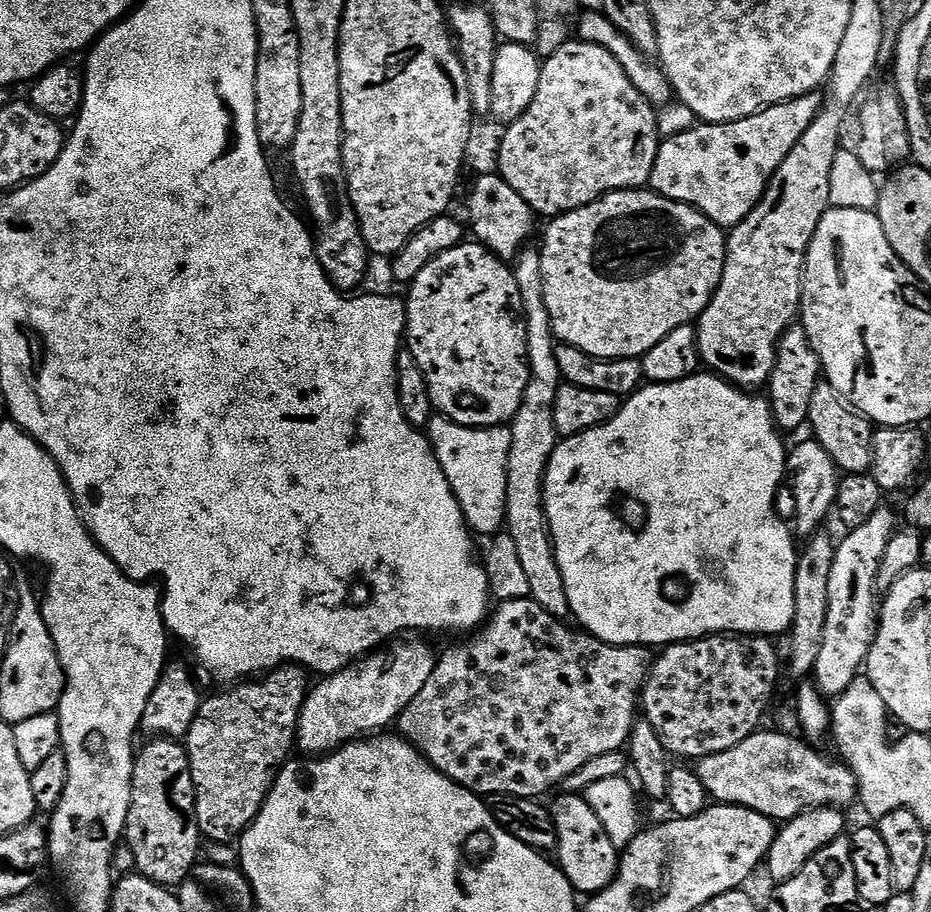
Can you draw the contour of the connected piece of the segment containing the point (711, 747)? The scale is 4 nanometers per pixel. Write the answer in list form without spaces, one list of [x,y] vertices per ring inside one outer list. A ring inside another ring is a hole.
[[[721,634],[686,640],[683,644],[669,643],[664,653],[655,657],[652,671],[642,689],[642,716],[654,726],[654,734],[673,757],[685,756],[688,762],[701,760],[710,754],[722,754],[730,746],[751,736],[761,727],[760,719],[772,700],[772,691],[782,676],[782,660],[767,636]]]

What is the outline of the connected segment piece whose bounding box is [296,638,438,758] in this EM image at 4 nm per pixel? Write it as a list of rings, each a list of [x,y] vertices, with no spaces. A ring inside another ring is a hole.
[[[408,638],[405,644],[396,644],[400,642],[392,642],[387,646],[381,647],[379,650],[359,659],[354,664],[348,665],[348,667],[338,670],[333,676],[323,677],[319,681],[320,685],[313,687],[309,691],[308,697],[304,700],[304,705],[300,711],[300,717],[298,718],[298,726],[296,727],[296,748],[299,751],[304,751],[301,753],[307,754],[312,758],[319,758],[327,753],[335,752],[337,748],[344,747],[345,744],[350,744],[354,740],[359,740],[361,738],[367,738],[373,734],[383,733],[385,730],[397,723],[402,713],[406,710],[406,706],[410,706],[410,702],[414,702],[414,698],[418,698],[418,693],[422,691],[422,686],[426,686],[426,682],[430,679],[430,674],[434,674],[434,666],[438,659],[437,653],[431,652],[426,645],[423,644],[423,639],[420,638]]]

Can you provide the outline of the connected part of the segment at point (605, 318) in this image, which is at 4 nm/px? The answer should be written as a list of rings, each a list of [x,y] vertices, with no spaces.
[[[625,190],[623,192],[607,192],[605,196],[582,206],[573,212],[565,212],[551,221],[552,224],[544,232],[544,244],[539,245],[542,258],[542,286],[544,287],[544,301],[546,310],[550,310],[550,322],[552,334],[562,344],[569,344],[594,358],[603,360],[630,360],[643,358],[648,351],[670,330],[678,330],[678,326],[692,324],[704,312],[704,308],[712,301],[716,288],[720,285],[720,279],[724,273],[724,263],[728,253],[728,242],[725,229],[706,218],[698,209],[688,204],[679,204],[677,200],[667,200],[665,196],[651,190]]]

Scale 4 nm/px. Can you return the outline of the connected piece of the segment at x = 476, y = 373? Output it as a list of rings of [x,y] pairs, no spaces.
[[[461,242],[429,262],[407,292],[406,348],[422,366],[433,409],[467,428],[511,425],[528,385],[528,339],[515,271],[484,245]]]

